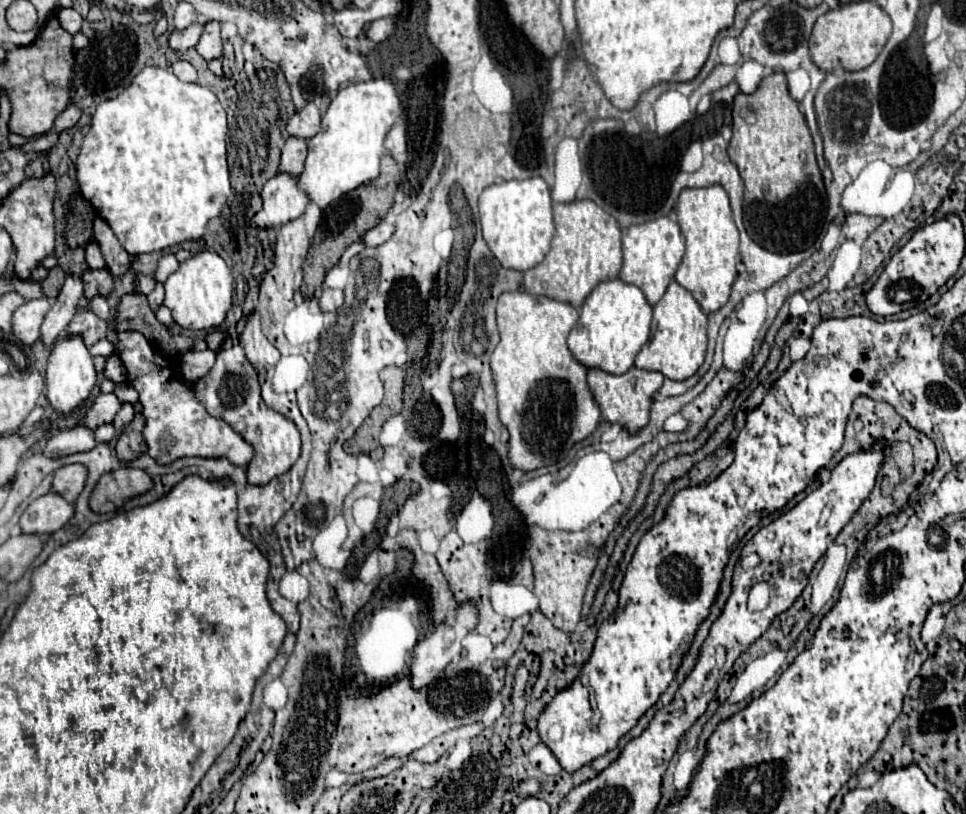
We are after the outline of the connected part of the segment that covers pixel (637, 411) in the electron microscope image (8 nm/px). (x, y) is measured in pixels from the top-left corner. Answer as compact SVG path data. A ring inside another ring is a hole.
M632 367L622 375L612 375L612 373L606 373L602 369L588 371L588 385L596 397L602 419L610 421L610 423L620 423L630 433L638 431L642 425L648 423L650 403L652 403L654 393L662 387L662 381L664 381L662 373L646 371L646 369L638 369L638 367Z

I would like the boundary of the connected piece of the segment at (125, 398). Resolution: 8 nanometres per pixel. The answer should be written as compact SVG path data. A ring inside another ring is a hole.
M116 385L114 389L114 395L122 401L122 403L136 403L136 393L134 393L134 387L132 385Z

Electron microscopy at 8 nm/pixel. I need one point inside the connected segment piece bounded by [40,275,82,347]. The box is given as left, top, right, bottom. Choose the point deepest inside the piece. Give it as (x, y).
(62, 309)

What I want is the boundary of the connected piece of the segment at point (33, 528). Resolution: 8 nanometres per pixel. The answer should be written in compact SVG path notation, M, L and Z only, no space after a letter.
M46 493L34 499L20 517L22 533L30 535L50 535L64 527L74 515L74 505L58 497L58 493Z

